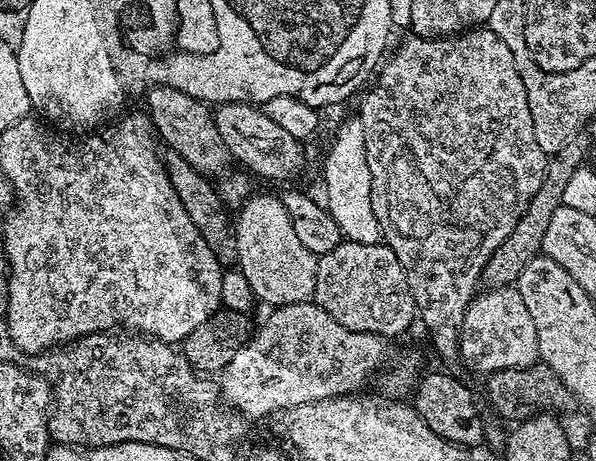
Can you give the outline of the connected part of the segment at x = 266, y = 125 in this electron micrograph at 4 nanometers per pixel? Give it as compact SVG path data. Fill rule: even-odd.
M224 103L215 110L216 130L226 143L229 158L241 161L243 168L257 178L269 177L272 181L280 181L283 177L292 177L300 169L304 161L301 142L295 137L286 135L282 127L274 127L270 119L266 119L263 110L252 103Z

